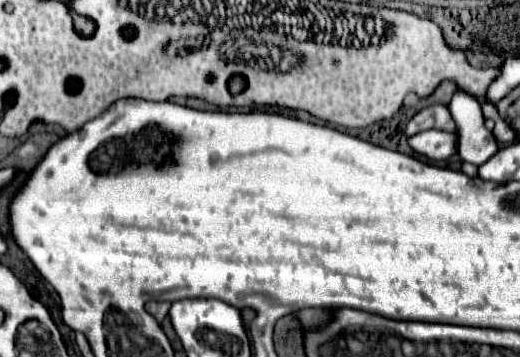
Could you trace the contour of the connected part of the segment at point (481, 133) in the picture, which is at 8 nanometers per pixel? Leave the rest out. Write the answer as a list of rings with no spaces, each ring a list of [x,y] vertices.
[[[457,90],[449,104],[451,116],[459,128],[459,156],[463,162],[471,162],[475,166],[485,164],[493,154],[497,154],[499,144],[495,136],[485,128],[485,118],[481,114],[479,98]]]

